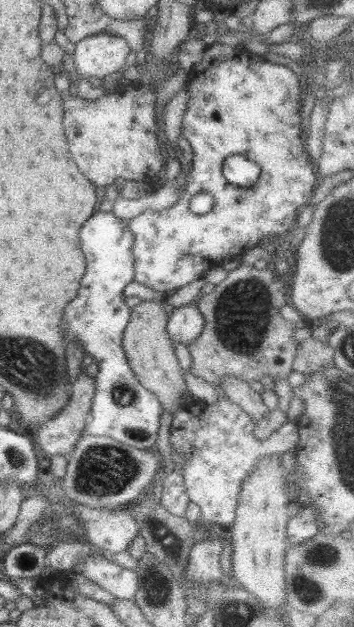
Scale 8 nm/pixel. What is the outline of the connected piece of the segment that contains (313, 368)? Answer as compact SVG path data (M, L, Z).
M314 335L299 342L299 349L293 361L293 371L308 375L333 365L333 347Z

